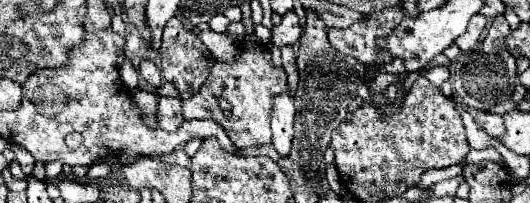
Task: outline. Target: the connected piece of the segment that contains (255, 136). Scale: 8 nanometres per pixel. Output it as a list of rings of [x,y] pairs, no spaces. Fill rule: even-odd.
[[[258,45],[252,51],[240,49],[234,65],[216,63],[212,67],[212,73],[208,75],[200,91],[194,93],[190,99],[182,101],[182,113],[186,119],[212,119],[220,123],[226,129],[232,143],[240,149],[246,149],[252,145],[268,145],[272,141],[272,133],[270,133],[272,97],[284,89],[286,89],[286,73],[284,69],[272,65],[270,51],[266,45]],[[216,95],[222,95],[232,103],[230,121],[226,121],[226,117],[222,115],[222,109],[214,101]]]

